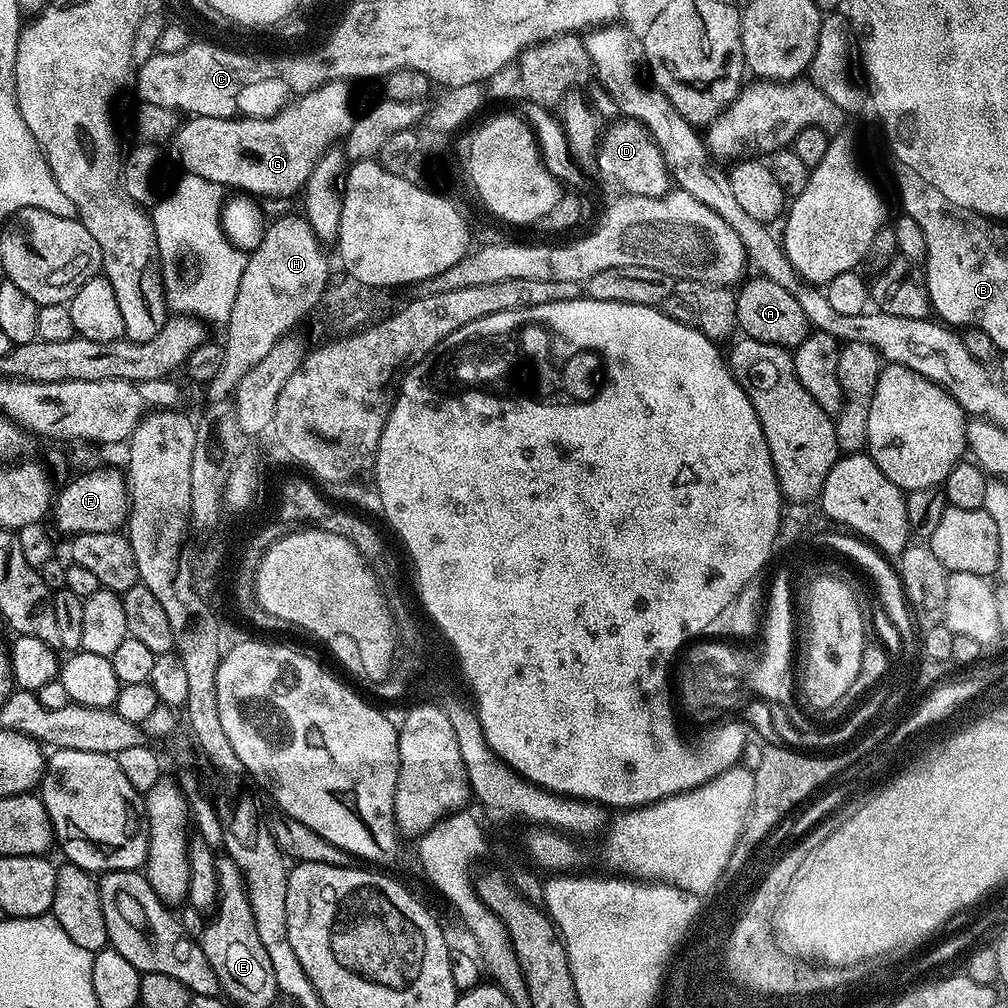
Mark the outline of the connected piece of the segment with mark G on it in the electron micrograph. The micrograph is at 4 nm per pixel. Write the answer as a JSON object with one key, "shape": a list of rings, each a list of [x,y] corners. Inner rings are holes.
{"shape":[[[332,80],[288,101],[273,116],[240,116],[230,120],[194,116],[181,123],[174,137],[176,156],[191,175],[206,178],[228,190],[260,196],[292,196],[303,189],[310,178],[310,170],[333,147],[335,140],[343,141],[352,129],[354,111],[348,97],[349,85],[343,80]]]}

